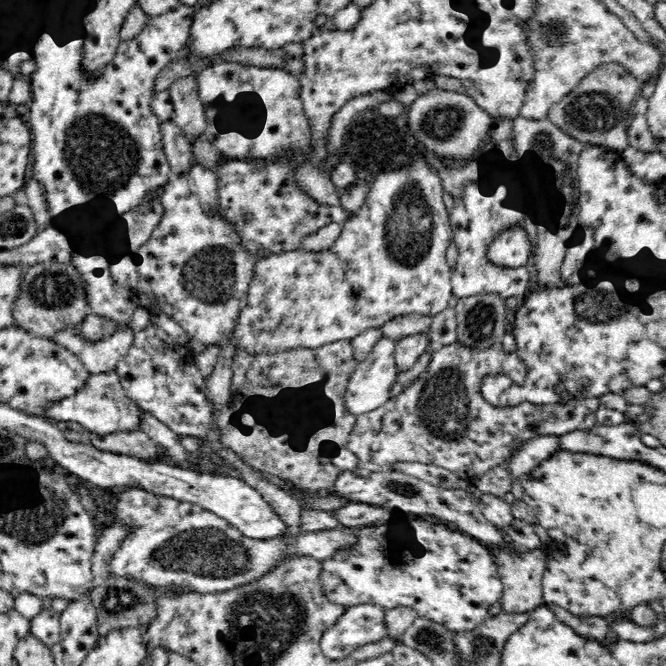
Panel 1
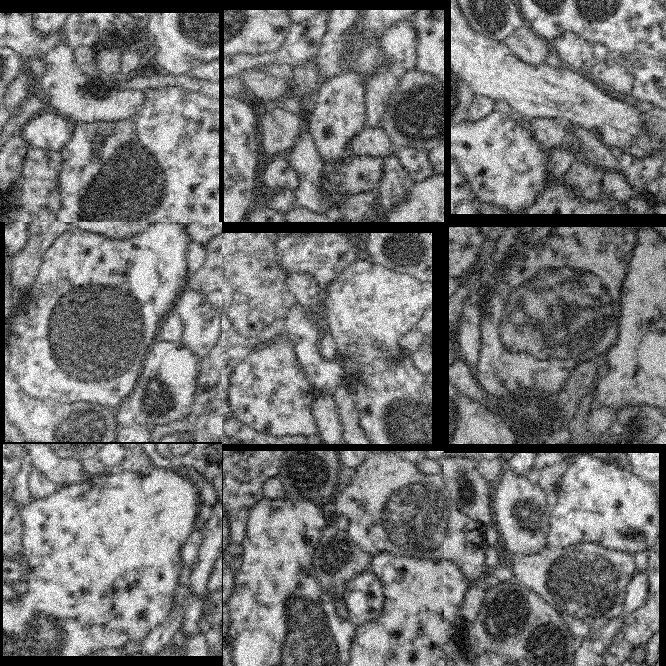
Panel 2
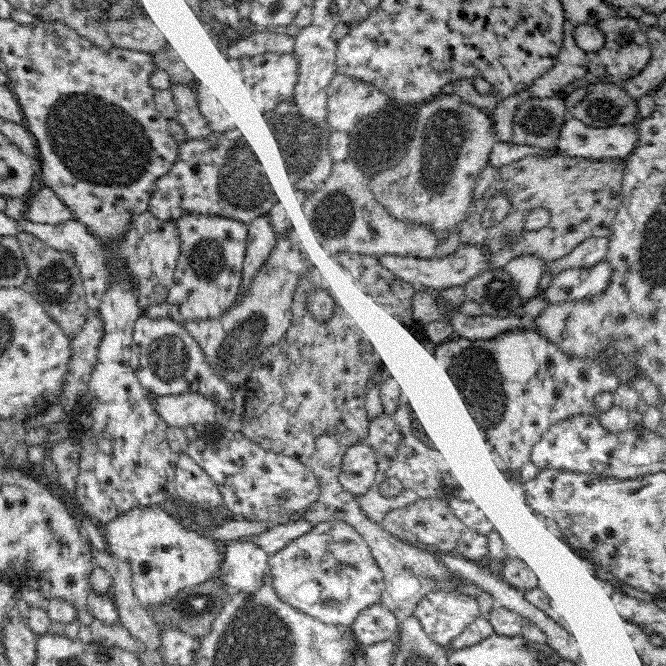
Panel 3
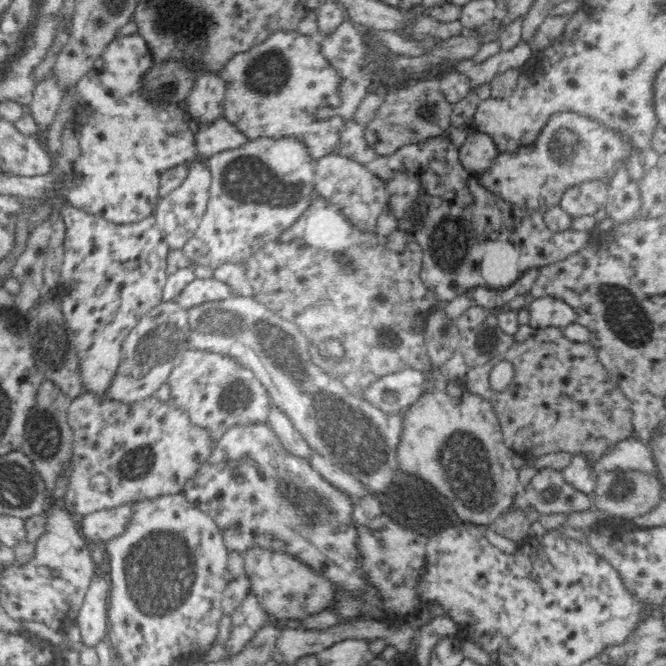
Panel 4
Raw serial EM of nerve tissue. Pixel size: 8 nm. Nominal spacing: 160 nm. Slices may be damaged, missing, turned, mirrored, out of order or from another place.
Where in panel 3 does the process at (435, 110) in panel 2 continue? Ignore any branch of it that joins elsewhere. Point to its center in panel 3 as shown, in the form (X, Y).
(55, 280)

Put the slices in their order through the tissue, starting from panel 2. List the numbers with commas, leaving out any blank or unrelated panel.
2, 1, 3, 4

